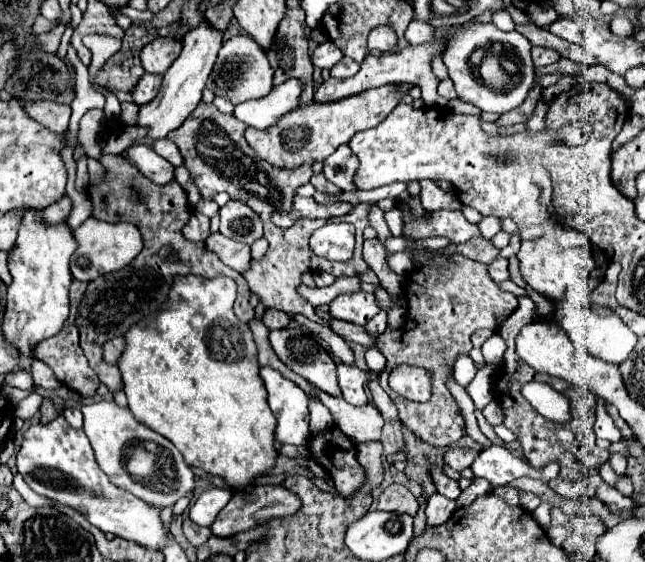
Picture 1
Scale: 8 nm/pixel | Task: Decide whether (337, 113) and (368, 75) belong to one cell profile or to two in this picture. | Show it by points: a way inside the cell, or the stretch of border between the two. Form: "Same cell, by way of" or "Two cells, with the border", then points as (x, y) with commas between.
Two cells, with the border (313, 100), (318, 104), (332, 104), (332, 102), (345, 100), (347, 97), (352, 97), (369, 89), (388, 84), (412, 83), (416, 85)

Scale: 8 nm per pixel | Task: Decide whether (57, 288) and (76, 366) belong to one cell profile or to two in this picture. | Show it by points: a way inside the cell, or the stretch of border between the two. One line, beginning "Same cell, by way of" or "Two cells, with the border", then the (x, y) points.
Two cells, with the border (32, 352), (32, 348), (39, 341), (53, 337), (53, 335), (57, 335), (61, 331), (70, 313), (68, 294), (71, 283), (74, 280)

